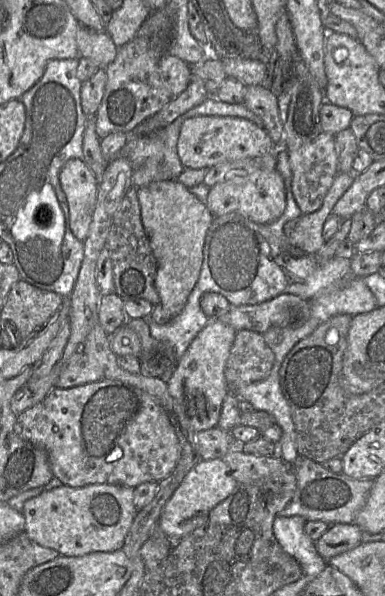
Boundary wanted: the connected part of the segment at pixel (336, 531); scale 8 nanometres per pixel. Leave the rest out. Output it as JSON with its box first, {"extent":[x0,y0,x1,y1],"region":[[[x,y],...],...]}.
{"extent":[315,523,362,561],"region":[[[355,523],[330,525],[315,541],[318,554],[326,561],[349,551],[362,542],[362,530]]]}

